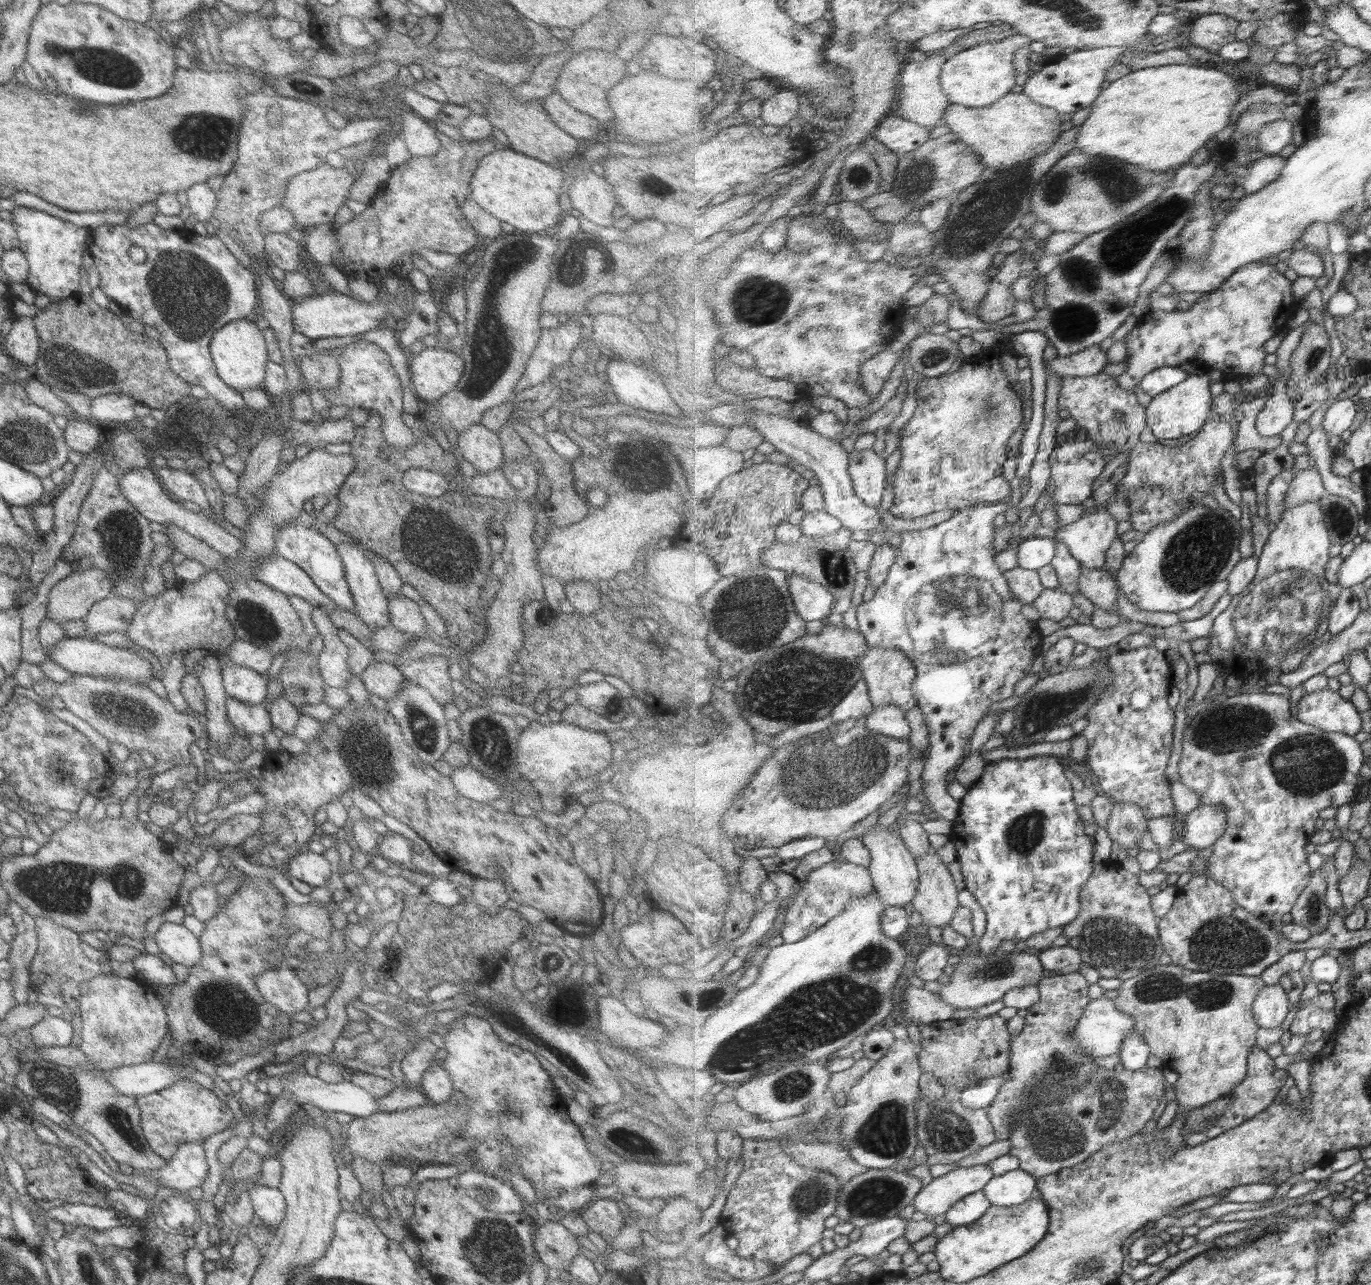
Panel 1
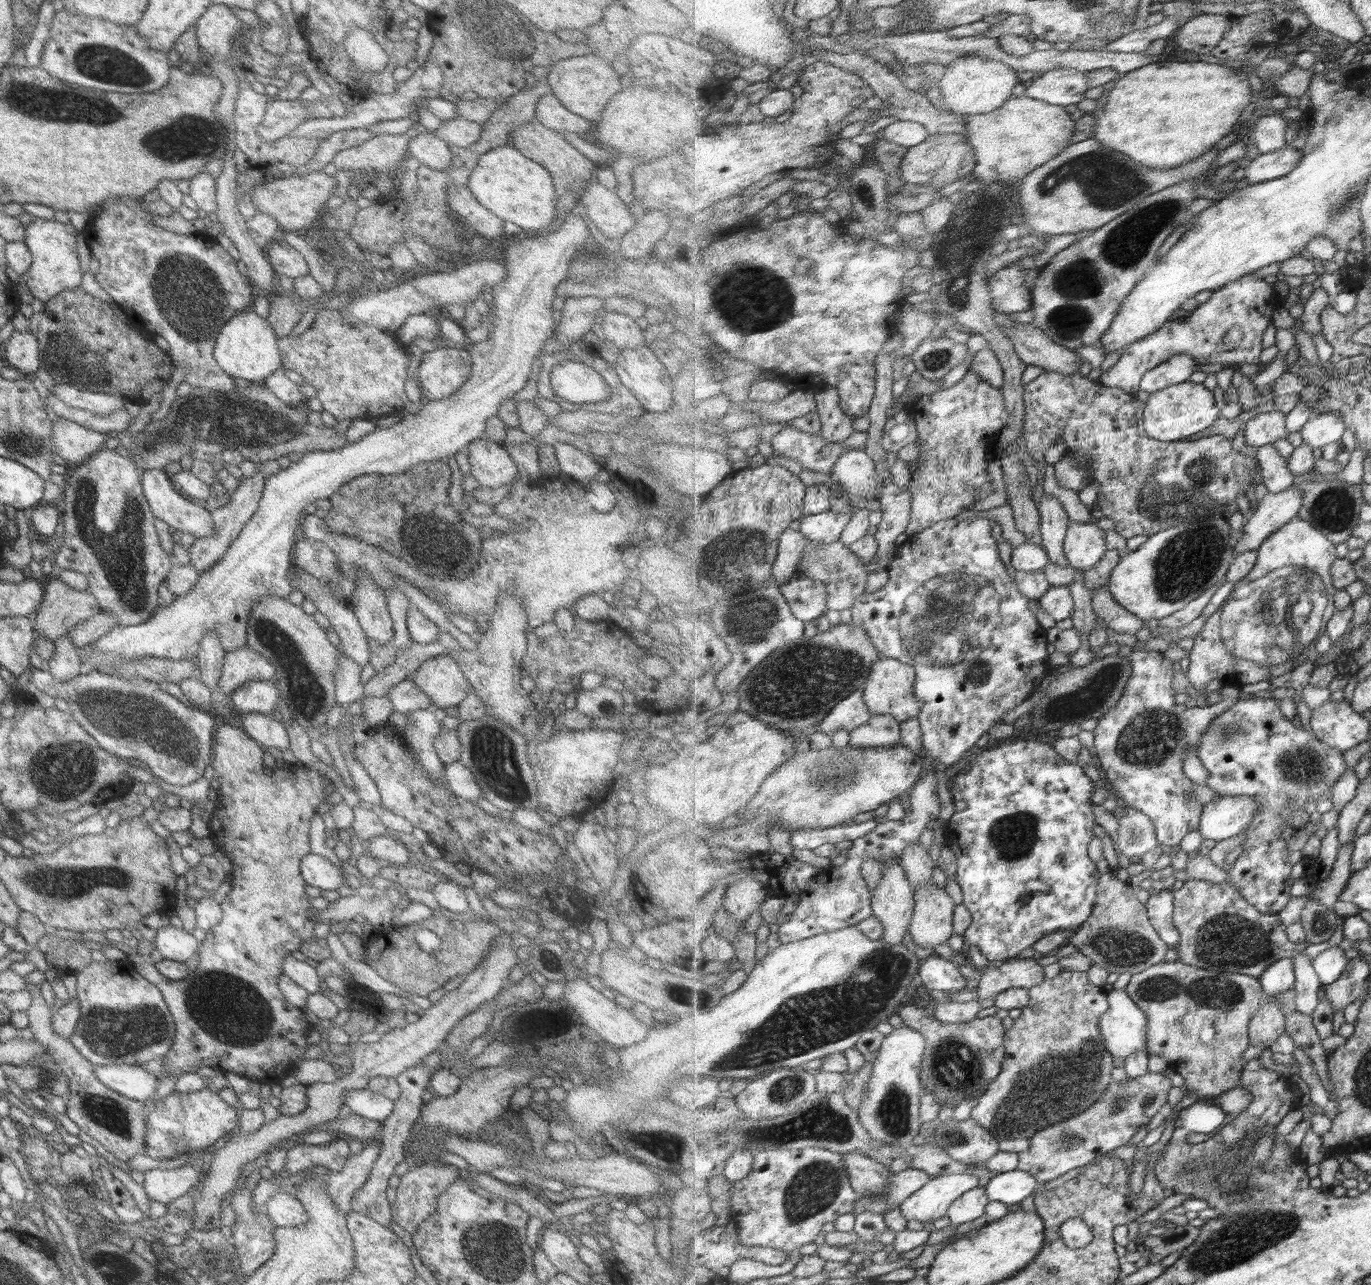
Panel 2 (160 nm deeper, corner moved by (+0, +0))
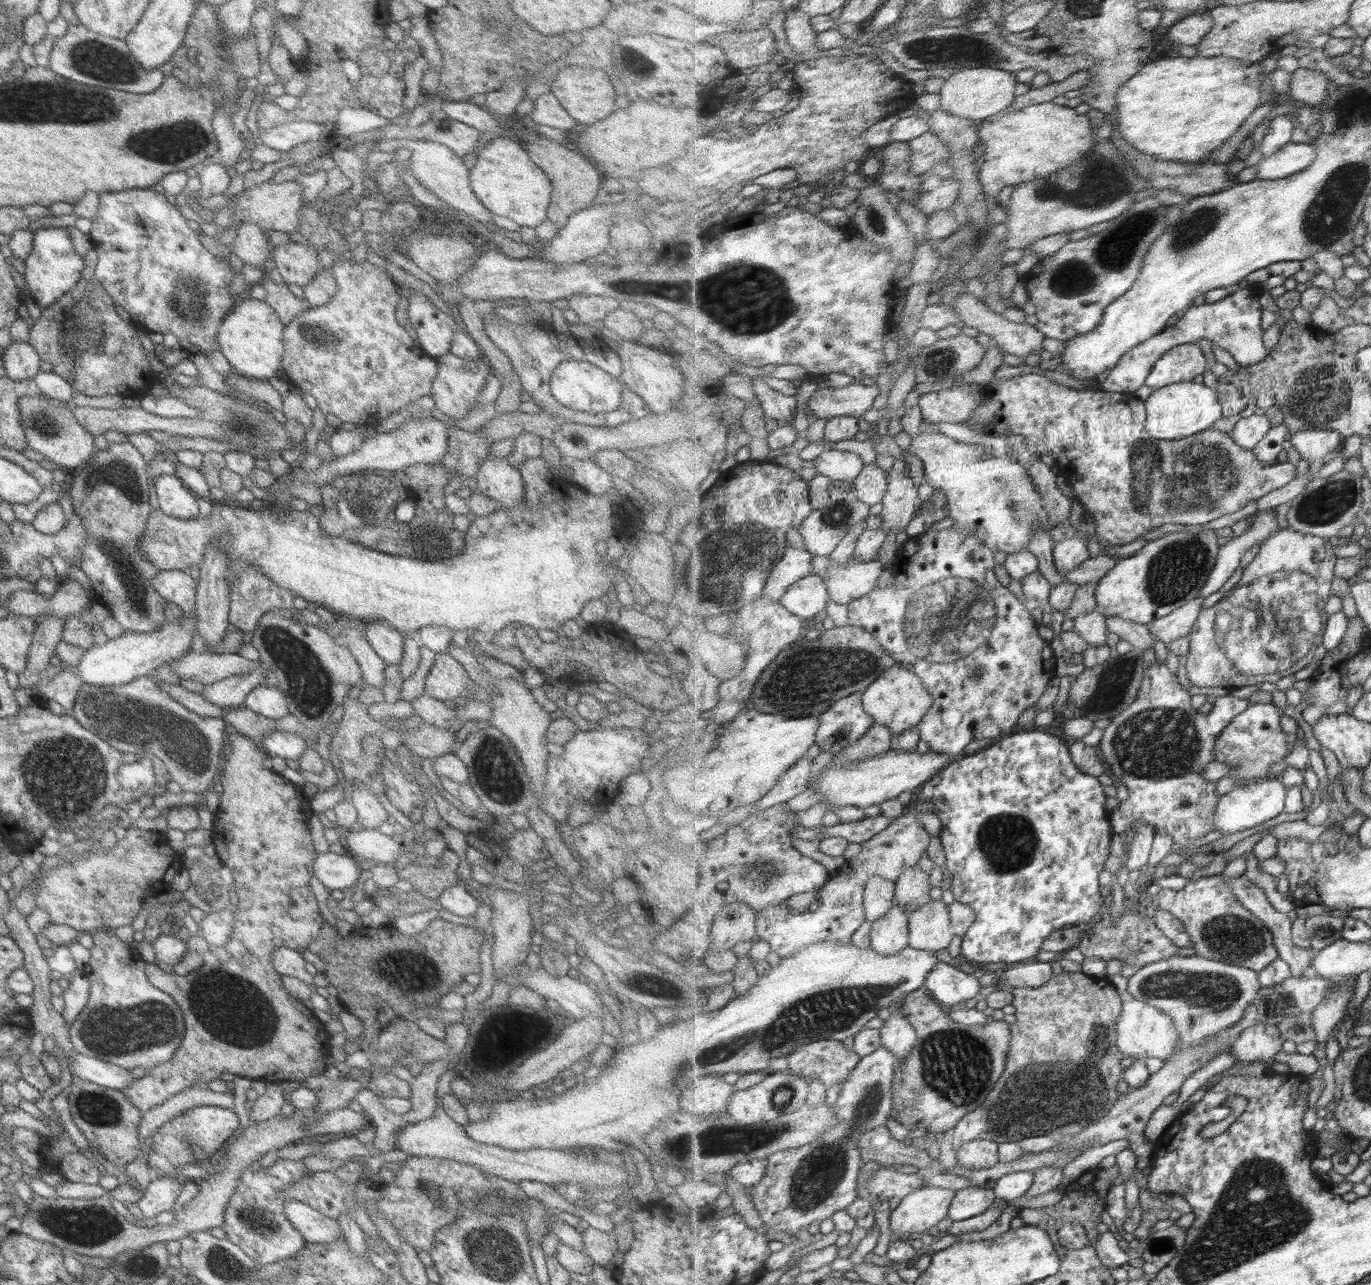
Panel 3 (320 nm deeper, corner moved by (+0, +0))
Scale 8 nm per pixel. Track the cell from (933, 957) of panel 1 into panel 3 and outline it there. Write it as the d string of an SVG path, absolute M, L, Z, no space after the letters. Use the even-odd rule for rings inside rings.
M939 962L927 977L924 988L943 1004L956 1008L966 1000L979 998L981 981L974 974L967 974L955 966Z

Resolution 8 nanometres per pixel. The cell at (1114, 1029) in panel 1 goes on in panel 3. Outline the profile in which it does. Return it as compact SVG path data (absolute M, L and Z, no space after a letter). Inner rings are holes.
M1114 974L1109 978L1124 1000L1122 1016L1118 1020L1118 1046L1122 1054L1127 1054L1137 1060L1146 1058L1160 1058L1166 1061L1176 1053L1178 1042L1182 1040L1178 1028L1175 1026L1171 1015L1163 1012L1151 1003L1140 1001L1130 993L1127 979Z

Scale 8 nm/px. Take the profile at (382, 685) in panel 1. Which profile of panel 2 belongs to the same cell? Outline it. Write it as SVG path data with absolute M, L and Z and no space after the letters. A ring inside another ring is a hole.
M405 678L395 687L389 689L385 697L389 700L393 712L403 715L413 711L421 711L421 709L435 709L429 702L429 698L420 692L409 678Z

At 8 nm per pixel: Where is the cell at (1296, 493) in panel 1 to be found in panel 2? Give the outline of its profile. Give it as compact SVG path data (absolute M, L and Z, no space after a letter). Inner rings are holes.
M1293 488L1278 493L1268 492L1256 511L1247 517L1242 535L1234 548L1235 554L1248 550L1258 551L1274 532L1298 516L1303 506L1304 492Z

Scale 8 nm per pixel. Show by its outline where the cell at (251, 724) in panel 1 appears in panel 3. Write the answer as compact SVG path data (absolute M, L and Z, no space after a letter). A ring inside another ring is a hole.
M271 731L261 741L262 750L270 758L277 757L285 760L297 761L305 753L305 742L295 734Z

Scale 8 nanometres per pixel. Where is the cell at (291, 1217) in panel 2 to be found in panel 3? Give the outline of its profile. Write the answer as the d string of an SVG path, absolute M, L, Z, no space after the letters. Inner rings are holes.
M287 1201L283 1202L281 1212L285 1215L285 1220L295 1228L295 1232L303 1238L304 1243L331 1244L342 1236L335 1219L321 1215L309 1206Z

